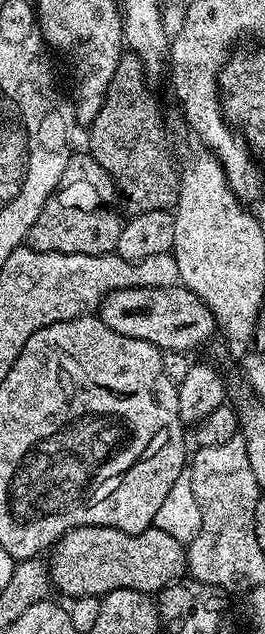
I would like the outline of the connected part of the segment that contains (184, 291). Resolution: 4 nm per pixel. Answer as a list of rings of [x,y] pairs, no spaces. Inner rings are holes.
[[[181,282],[163,288],[125,288],[112,290],[103,300],[96,313],[99,320],[108,326],[108,330],[116,330],[116,334],[124,334],[124,338],[140,338],[163,353],[192,353],[213,332],[216,332],[214,315],[192,290],[188,290]]]

